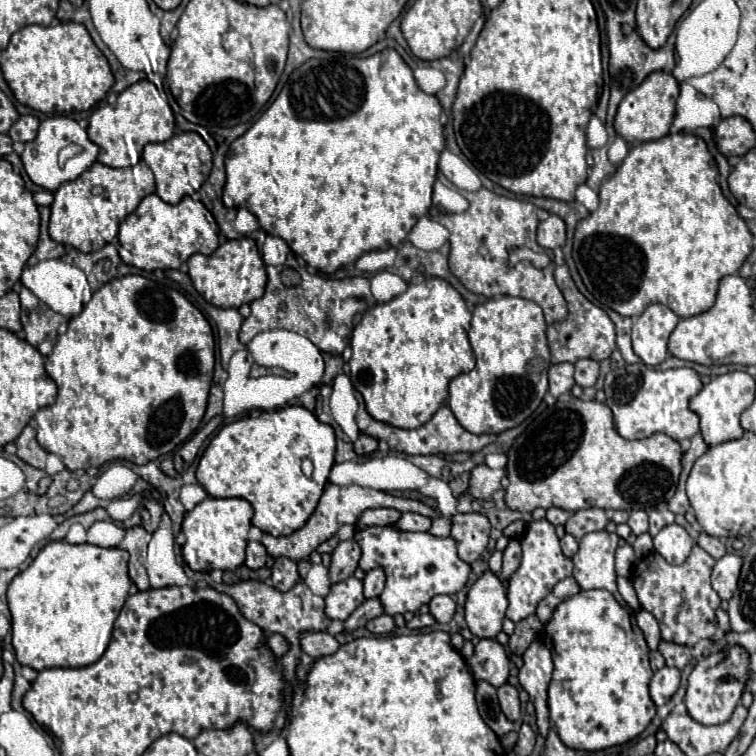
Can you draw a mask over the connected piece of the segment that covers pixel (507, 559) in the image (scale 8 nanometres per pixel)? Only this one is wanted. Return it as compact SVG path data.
M511 539L511 543L507 545L507 549L503 551L503 569L499 573L499 579L501 581L509 579L517 571L519 561L521 561L521 545L519 545L517 539Z

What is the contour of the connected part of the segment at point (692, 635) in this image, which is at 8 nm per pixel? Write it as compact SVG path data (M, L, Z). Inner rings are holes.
M693 545L689 559L681 565L669 565L661 559L659 553L649 553L639 559L633 567L631 581L637 593L637 599L645 611L649 611L661 629L661 639L667 643L681 643L693 647L701 639L711 639L717 633L717 617L719 595L715 595L709 577L713 571L715 559L705 553L699 545Z

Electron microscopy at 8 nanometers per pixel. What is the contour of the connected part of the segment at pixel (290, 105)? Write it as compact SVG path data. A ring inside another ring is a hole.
M385 49L381 53L375 53L371 57L355 57L345 53L335 53L327 59L309 59L299 69L295 69L277 95L277 99L269 105L269 109L261 115L261 119L245 131L245 135L237 137L227 151L225 169L227 169L227 183L223 189L223 203L227 209L247 207L261 223L261 227L269 235L279 235L287 241L291 251L305 259L307 265L315 267L317 271L331 275L339 267L347 263L355 263L359 255L373 251L373 249L387 249L387 247L399 247L411 231L411 227L429 213L431 207L431 191L437 177L437 161L445 147L443 127L439 123L441 105L437 97L427 95L421 91L413 79L411 67L403 61L403 57L395 49Z

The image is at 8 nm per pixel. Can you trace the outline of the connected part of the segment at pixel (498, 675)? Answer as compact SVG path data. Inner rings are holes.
M477 639L475 653L467 659L475 679L483 679L493 687L501 687L509 677L509 657L501 643L495 639Z

